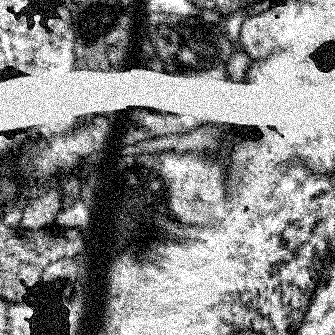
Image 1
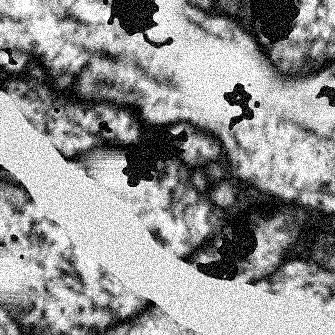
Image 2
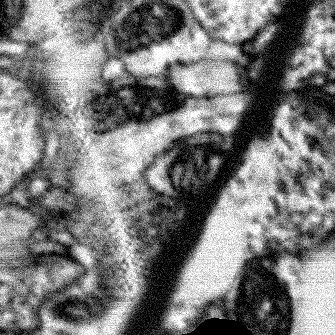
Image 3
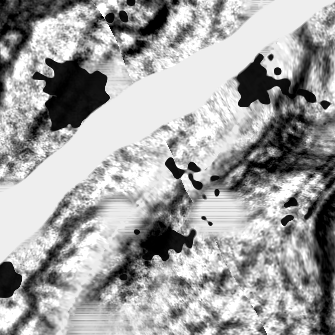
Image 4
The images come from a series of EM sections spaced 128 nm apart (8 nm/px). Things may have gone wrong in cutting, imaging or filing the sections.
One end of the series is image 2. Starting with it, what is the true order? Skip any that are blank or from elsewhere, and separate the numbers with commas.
2, 4, 1, 3

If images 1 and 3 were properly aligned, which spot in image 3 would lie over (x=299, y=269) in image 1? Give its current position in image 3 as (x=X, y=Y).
(x=317, y=196)

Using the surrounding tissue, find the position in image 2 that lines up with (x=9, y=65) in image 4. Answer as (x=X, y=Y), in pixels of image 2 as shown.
(x=189, y=7)

